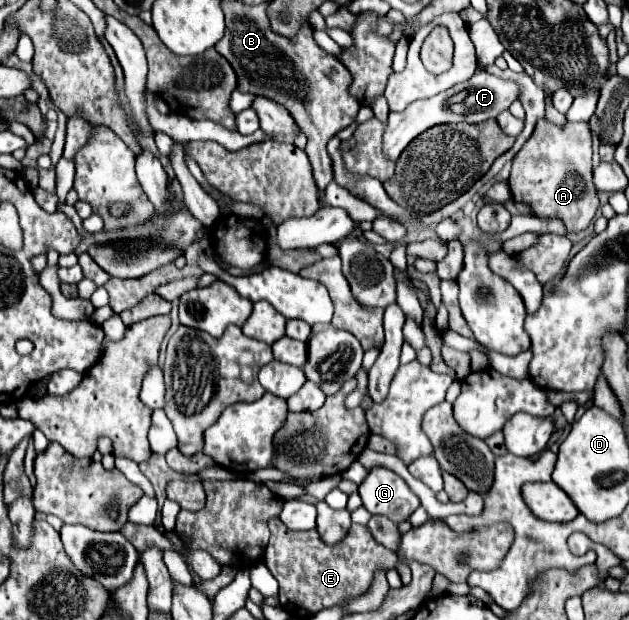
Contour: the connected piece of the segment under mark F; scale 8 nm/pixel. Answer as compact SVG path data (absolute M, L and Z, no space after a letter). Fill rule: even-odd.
M485 70L475 72L475 76L467 82L461 82L437 96L425 98L425 100L417 100L413 104L409 104L403 112L391 112L389 114L389 122L383 134L383 150L387 158L397 160L399 154L405 150L405 146L417 138L421 132L425 132L431 126L437 124L451 124L451 122L469 122L469 124L477 124L477 122L485 122L489 118L497 118L503 110L507 110L515 100L521 98L521 90L517 86L517 82L511 80L501 80Z

